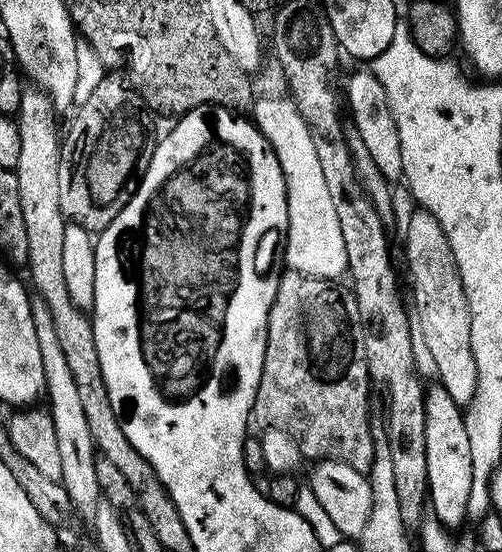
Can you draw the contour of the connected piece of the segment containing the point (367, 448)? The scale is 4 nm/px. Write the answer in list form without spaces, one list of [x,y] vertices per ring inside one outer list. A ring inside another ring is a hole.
[[[286,271],[279,276],[276,299],[270,308],[270,329],[272,335],[267,336],[266,350],[264,351],[264,367],[260,375],[260,383],[256,387],[256,399],[254,400],[254,412],[252,414],[253,424],[258,424],[259,430],[275,429],[285,431],[287,435],[292,435],[296,447],[300,447],[303,458],[311,462],[320,461],[341,461],[343,465],[352,467],[356,471],[369,474],[370,465],[373,463],[374,455],[374,435],[372,431],[372,421],[370,421],[370,388],[372,382],[366,370],[364,331],[362,330],[360,313],[357,310],[357,299],[353,292],[346,291],[341,297],[338,294],[337,284],[333,280],[311,277],[309,273],[299,273],[297,271]]]

